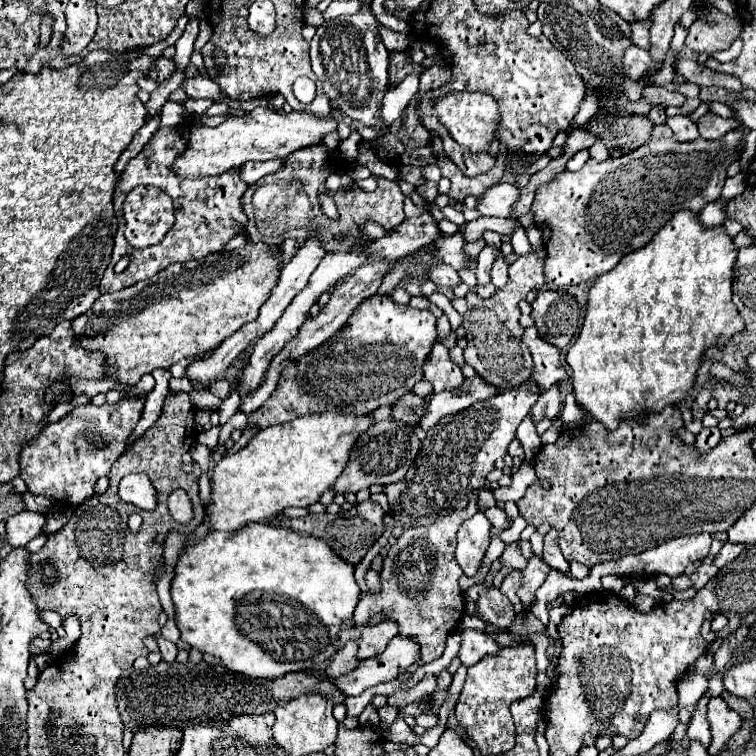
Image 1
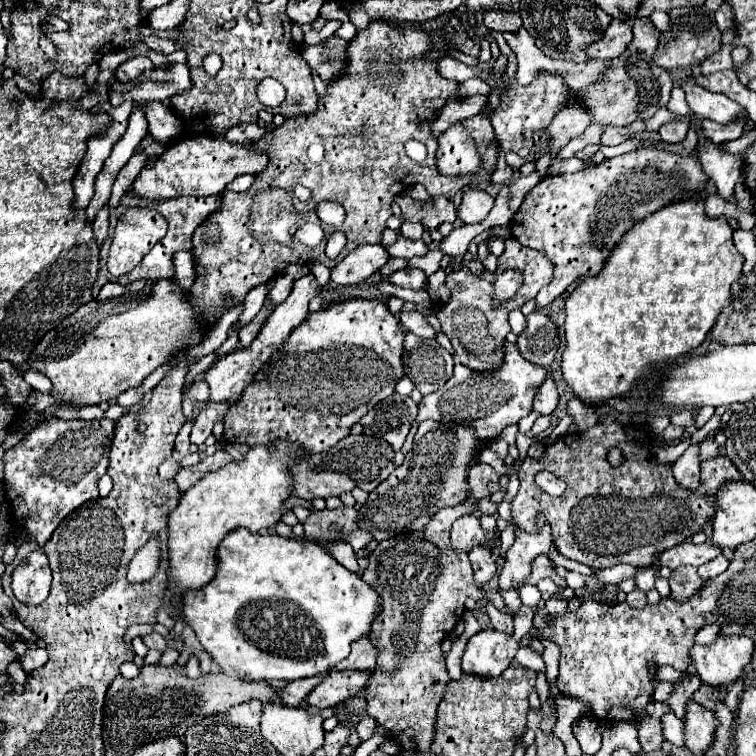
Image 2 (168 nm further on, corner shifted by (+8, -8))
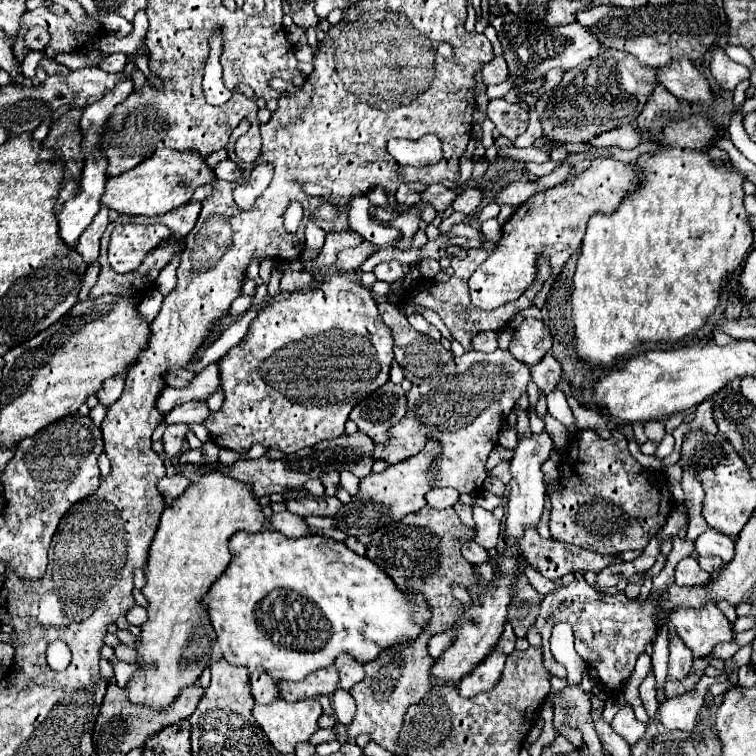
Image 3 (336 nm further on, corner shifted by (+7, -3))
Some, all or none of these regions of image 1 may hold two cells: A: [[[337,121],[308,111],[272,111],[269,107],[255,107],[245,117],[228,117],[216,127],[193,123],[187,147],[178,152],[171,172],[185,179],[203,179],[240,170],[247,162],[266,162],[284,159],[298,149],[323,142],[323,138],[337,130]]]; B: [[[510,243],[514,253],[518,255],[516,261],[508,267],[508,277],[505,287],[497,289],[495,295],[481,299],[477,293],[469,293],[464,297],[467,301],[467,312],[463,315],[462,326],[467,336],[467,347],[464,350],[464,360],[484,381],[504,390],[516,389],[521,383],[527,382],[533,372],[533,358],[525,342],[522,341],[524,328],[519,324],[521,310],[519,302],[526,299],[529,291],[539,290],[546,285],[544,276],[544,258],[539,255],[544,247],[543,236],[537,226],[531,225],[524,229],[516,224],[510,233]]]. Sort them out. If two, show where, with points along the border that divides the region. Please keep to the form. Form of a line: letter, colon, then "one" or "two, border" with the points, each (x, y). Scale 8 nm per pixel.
A: one
B: two, border (526, 230), (525, 235), (531, 250), (519, 256)

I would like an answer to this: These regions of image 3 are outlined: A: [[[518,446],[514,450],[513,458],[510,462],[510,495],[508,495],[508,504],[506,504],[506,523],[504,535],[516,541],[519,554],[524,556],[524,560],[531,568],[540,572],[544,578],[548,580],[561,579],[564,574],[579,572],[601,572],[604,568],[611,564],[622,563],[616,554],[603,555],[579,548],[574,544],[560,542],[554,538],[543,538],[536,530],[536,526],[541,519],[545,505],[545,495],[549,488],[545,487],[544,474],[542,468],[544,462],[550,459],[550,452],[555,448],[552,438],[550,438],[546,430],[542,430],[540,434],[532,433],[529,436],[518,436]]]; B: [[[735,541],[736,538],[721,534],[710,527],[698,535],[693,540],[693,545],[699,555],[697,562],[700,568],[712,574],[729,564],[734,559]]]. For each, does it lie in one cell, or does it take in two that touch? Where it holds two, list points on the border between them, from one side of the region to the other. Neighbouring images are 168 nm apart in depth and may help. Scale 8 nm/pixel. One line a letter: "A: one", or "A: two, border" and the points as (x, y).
A: two, border (535, 527), (532, 524), (527, 524), (523, 528), (518, 541)
B: two, border (699, 556), (716, 555), (724, 565)

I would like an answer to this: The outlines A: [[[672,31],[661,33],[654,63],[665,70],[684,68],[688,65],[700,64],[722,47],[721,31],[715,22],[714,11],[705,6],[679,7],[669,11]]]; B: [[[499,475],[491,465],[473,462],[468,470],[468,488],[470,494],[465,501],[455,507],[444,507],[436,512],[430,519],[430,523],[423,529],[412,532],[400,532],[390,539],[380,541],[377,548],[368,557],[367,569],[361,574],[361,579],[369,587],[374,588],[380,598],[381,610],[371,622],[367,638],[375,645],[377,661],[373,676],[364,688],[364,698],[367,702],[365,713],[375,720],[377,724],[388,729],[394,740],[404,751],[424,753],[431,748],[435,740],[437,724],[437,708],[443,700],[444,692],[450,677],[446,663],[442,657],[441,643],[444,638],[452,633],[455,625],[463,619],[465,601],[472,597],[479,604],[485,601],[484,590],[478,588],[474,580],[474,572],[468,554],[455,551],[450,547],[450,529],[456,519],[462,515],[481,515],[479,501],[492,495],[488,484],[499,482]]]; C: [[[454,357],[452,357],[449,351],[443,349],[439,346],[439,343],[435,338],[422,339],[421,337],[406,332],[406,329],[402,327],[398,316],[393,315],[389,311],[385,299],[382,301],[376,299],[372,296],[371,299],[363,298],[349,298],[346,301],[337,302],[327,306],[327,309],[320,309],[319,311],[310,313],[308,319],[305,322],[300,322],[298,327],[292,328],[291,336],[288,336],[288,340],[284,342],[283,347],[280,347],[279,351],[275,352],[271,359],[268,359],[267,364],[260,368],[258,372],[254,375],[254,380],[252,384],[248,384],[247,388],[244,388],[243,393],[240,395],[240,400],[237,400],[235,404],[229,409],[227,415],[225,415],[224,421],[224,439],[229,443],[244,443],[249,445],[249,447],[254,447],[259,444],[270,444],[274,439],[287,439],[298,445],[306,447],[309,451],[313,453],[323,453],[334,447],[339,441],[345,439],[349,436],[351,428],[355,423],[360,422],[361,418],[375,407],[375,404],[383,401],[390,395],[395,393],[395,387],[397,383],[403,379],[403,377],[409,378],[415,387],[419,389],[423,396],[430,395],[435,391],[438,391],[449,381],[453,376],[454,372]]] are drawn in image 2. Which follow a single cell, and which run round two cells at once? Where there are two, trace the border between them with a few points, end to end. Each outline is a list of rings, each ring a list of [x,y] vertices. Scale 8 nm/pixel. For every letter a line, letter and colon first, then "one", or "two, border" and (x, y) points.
A: one
B: one
C: two, border (406, 332), (403, 339), (401, 357), (406, 376)

